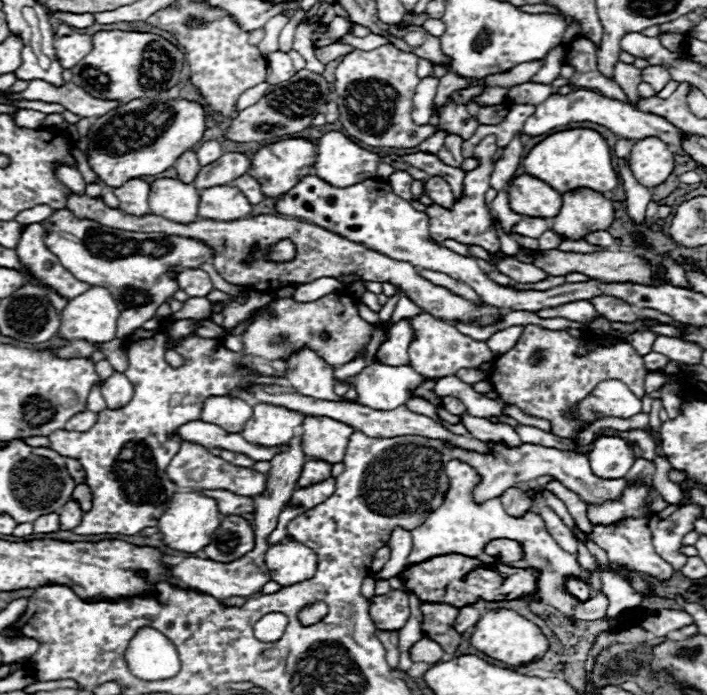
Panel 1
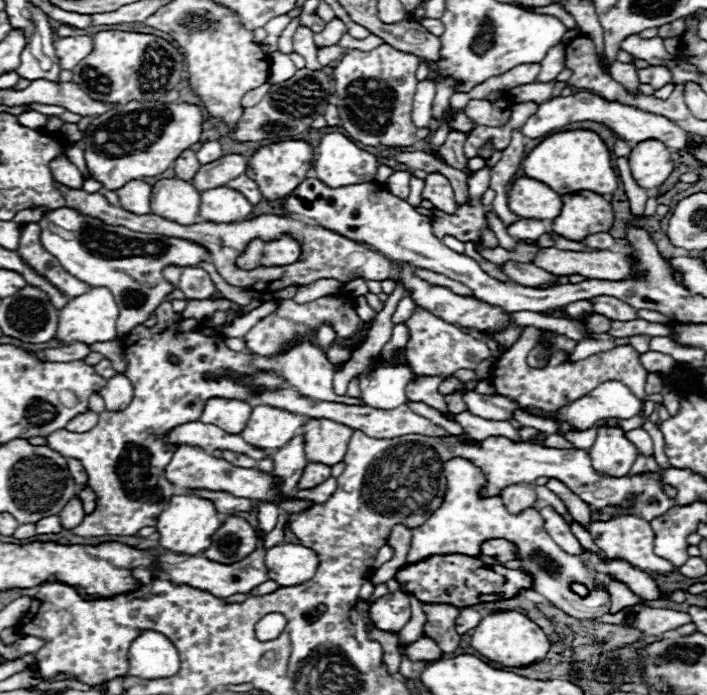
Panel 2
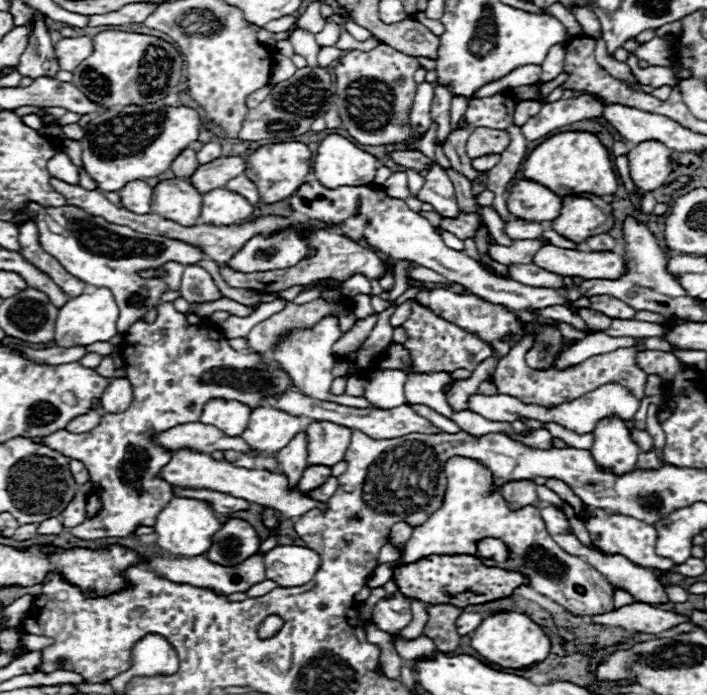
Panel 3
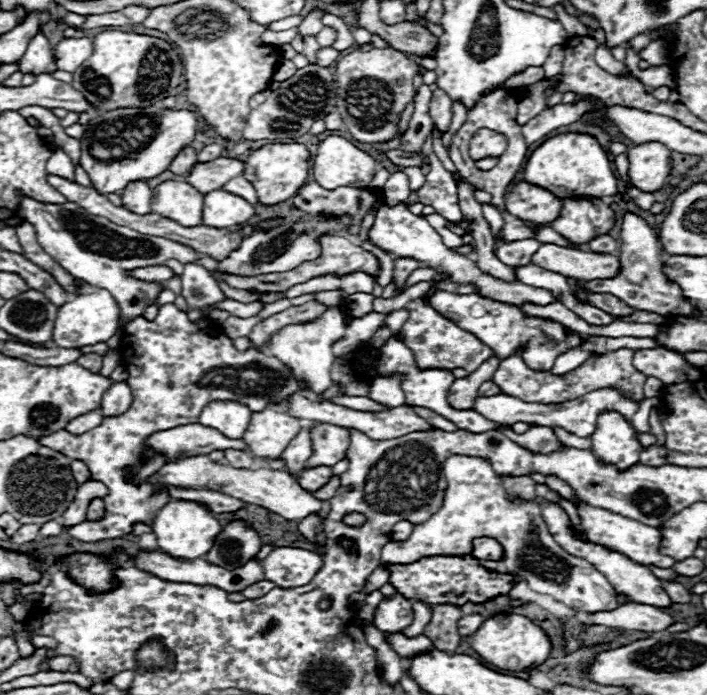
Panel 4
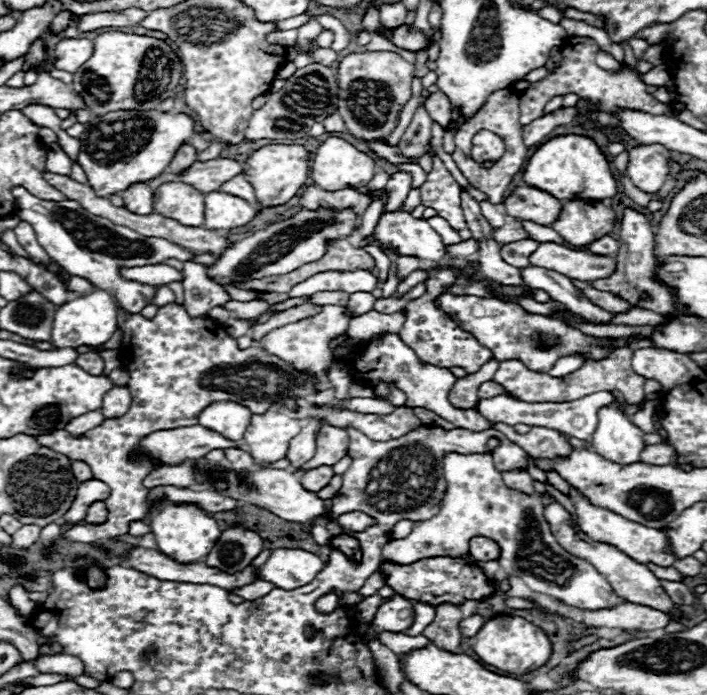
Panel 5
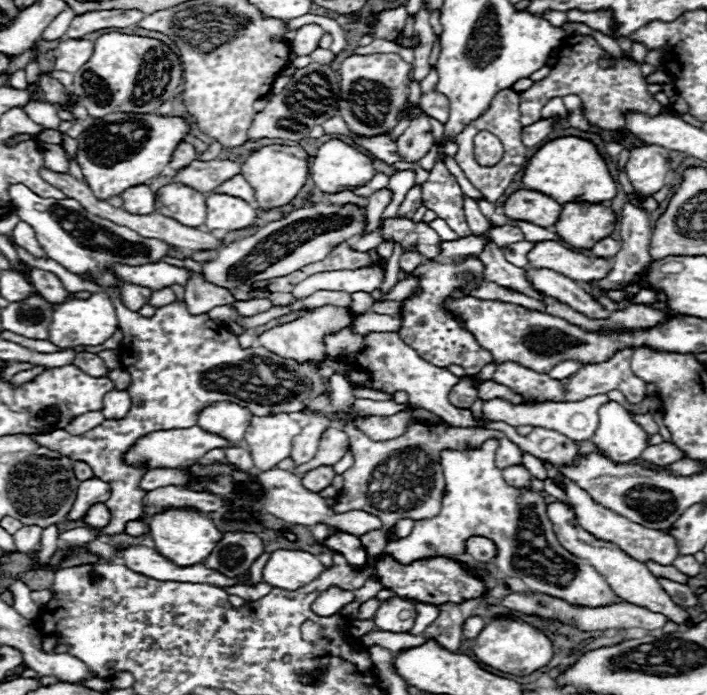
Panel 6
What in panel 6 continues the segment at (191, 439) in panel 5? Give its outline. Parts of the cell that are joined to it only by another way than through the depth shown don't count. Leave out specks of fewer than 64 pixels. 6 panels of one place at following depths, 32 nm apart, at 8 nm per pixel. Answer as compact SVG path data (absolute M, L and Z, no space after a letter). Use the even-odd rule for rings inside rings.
M200 426L158 430L158 432L152 432L152 434L140 438L136 442L136 446L132 446L128 450L124 460L126 460L126 464L132 464L132 466L140 466L140 464L146 462L150 468L176 468L176 466L182 466L182 464L196 462L198 458L202 458L202 454L206 454L214 448L228 448L228 446L234 446L234 444L232 442L228 444L218 434L208 434L206 430L200 430Z

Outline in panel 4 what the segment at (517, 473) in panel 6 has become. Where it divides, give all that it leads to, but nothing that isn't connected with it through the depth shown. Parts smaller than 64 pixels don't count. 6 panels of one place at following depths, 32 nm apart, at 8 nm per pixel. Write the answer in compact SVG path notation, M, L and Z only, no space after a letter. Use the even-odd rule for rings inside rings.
M504 478L504 488L506 488L506 494L510 498L520 498L524 502L528 500L536 500L536 492L534 492L534 480L532 478Z

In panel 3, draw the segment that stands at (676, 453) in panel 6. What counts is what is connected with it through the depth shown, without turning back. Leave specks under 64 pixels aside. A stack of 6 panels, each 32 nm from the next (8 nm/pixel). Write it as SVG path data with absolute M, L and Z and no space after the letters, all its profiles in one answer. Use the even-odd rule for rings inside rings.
M654 450L652 452L648 452L648 454L640 454L638 456L638 460L636 460L636 470L640 470L640 468L644 468L644 470L656 470L656 468L660 468L662 464L658 462L658 458L656 458L656 454L654 454Z

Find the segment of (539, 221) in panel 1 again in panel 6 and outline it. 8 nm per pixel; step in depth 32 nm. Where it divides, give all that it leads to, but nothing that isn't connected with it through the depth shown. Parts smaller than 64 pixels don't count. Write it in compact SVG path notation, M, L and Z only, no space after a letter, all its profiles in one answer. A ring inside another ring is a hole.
M510 220L500 228L492 228L490 230L490 240L496 242L500 248L506 248L508 244L524 240L524 232L518 226L512 226L512 220Z

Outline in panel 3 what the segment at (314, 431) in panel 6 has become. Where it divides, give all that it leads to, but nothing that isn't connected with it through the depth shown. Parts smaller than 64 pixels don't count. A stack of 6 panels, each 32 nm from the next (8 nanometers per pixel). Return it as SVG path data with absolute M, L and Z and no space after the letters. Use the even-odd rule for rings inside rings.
M300 432L296 434L296 438L292 438L292 442L288 442L288 446L284 450L280 450L280 454L276 454L278 460L278 470L280 474L284 474L288 478L290 486L296 486L296 482L300 480L306 464L306 434Z

